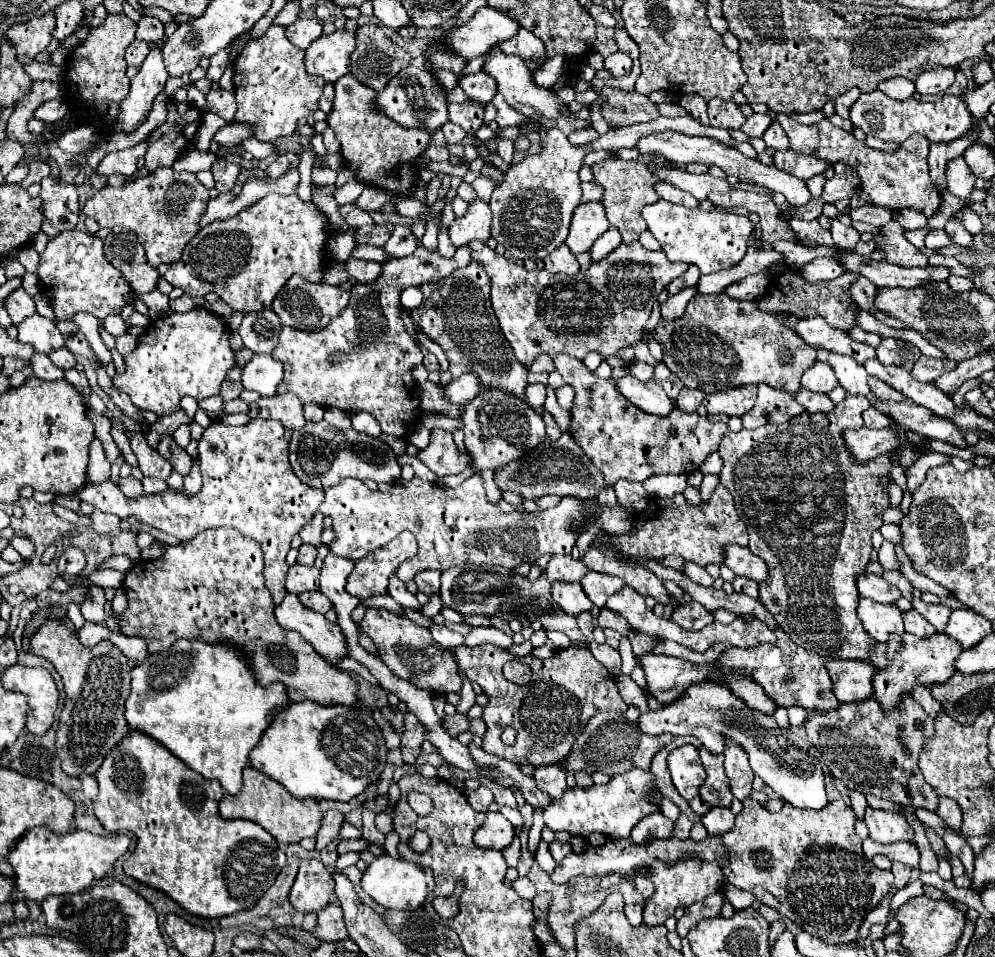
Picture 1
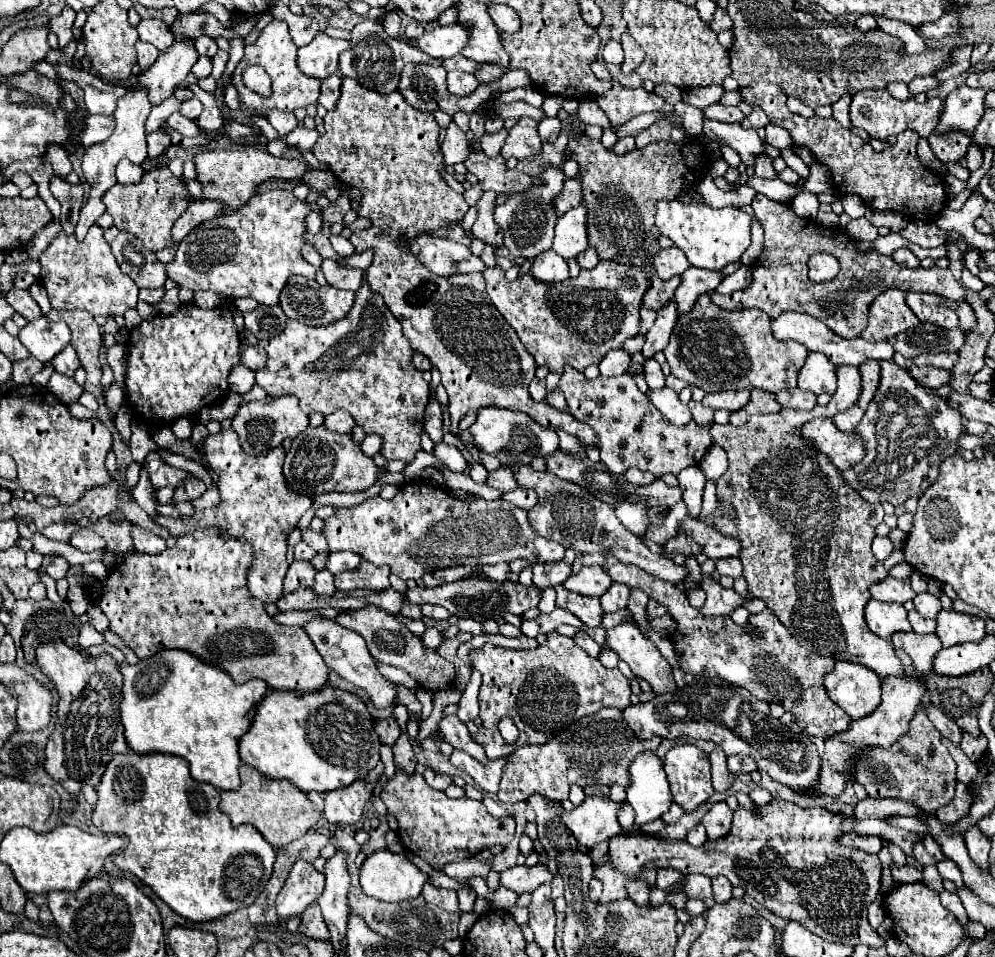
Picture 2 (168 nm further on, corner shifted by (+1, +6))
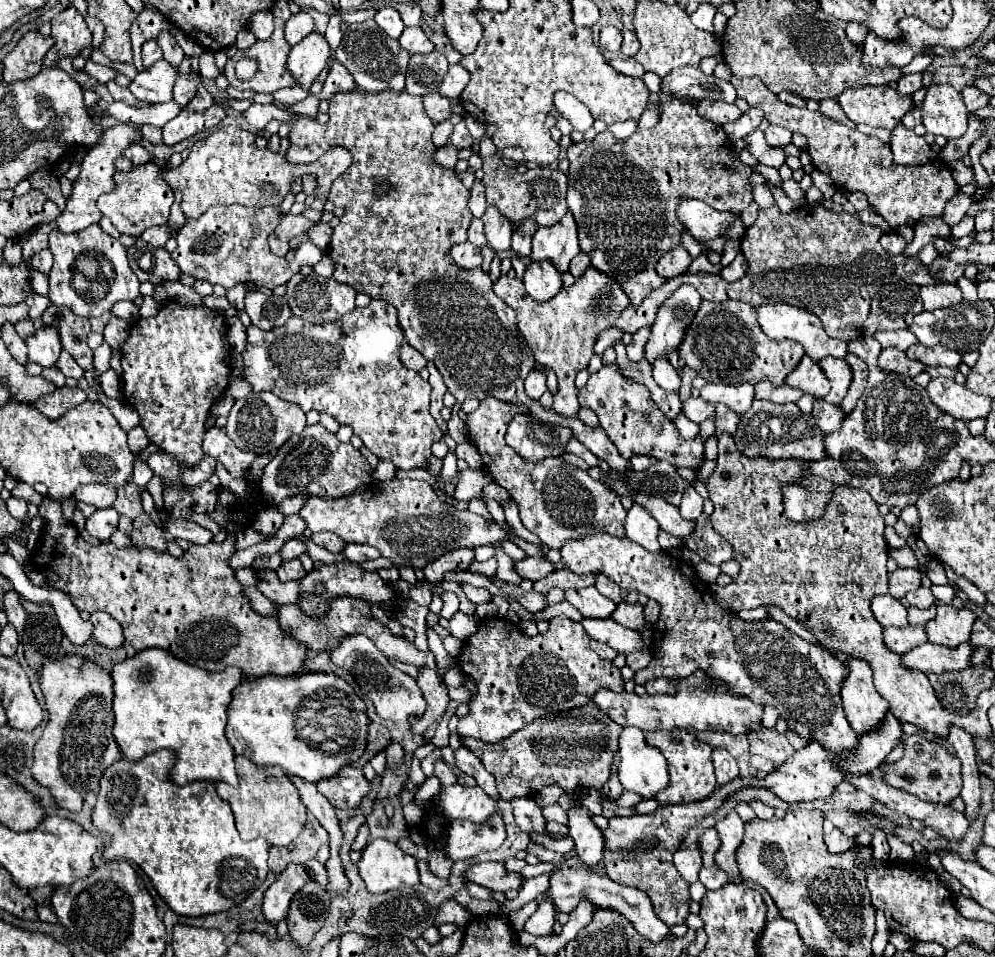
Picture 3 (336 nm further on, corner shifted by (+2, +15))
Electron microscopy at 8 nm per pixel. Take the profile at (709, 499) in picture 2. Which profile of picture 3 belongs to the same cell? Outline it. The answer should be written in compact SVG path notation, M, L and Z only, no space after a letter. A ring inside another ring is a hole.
M706 513L698 517L698 533L694 537L686 537L684 543L688 545L688 549L696 551L706 563L712 565L722 565L724 561L734 559L734 549L730 541L714 531Z

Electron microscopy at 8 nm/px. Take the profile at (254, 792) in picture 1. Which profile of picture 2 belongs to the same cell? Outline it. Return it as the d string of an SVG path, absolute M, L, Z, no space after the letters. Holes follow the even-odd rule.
M241 764L241 786L235 792L221 792L221 810L231 818L233 826L251 824L273 848L285 848L289 842L307 834L321 816L315 804L309 802L307 794L303 794L289 780L271 780L263 776L259 770Z

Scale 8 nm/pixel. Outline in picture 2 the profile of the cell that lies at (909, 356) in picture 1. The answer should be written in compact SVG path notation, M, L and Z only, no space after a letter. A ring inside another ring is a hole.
M921 322L919 326L905 330L891 338L889 342L901 352L905 358L915 358L923 352L941 354L941 352L959 352L967 340L963 330L939 330L939 326L931 326L931 322Z

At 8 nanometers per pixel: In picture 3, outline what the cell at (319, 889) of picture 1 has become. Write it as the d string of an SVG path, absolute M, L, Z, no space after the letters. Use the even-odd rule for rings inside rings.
M290 863L264 895L262 913L270 923L278 923L288 915L288 907L294 895L310 881L304 865Z

